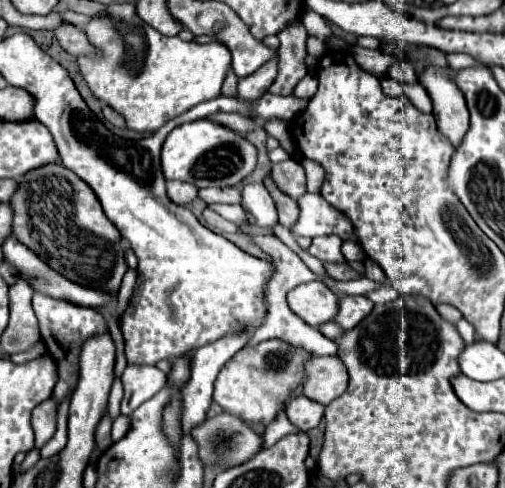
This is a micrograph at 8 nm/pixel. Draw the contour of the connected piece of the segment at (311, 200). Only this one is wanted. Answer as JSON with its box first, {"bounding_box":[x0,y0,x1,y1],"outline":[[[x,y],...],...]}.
{"bounding_box":[290,195,354,241],"outline":[[[302,195],[296,201],[300,207],[300,217],[290,229],[294,235],[302,237],[320,237],[320,235],[338,235],[344,241],[354,241],[350,221],[338,209],[330,207],[322,195]]]}

